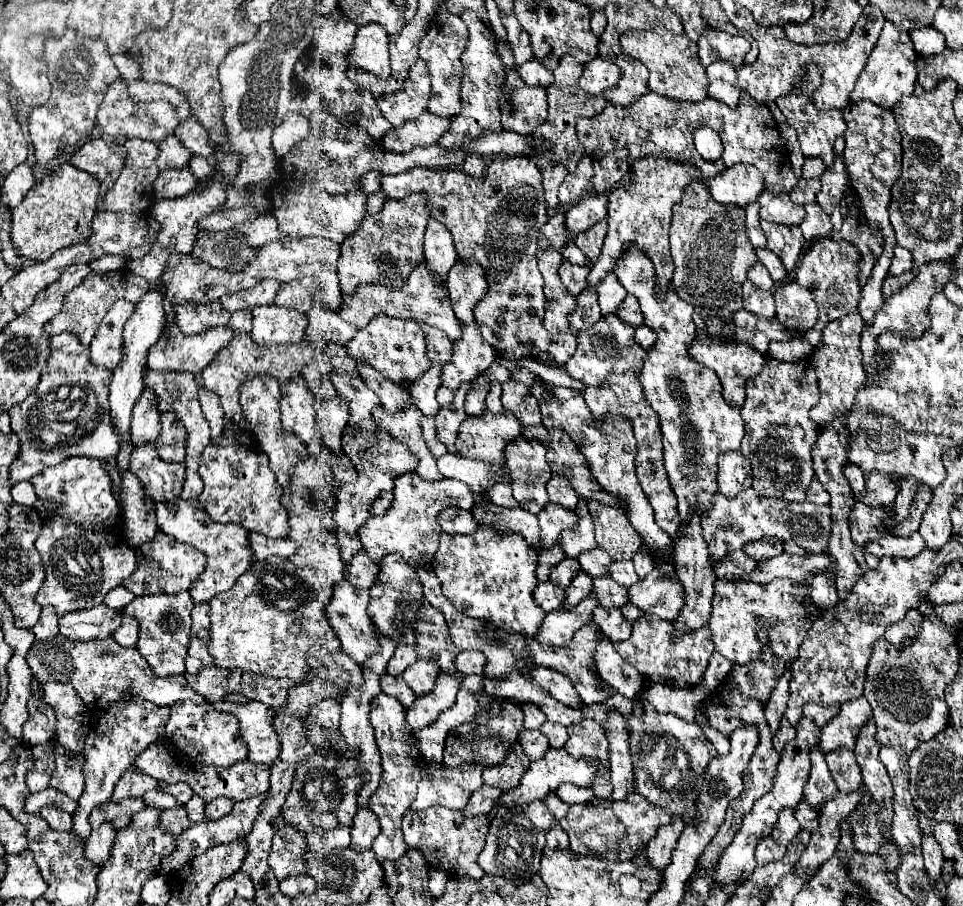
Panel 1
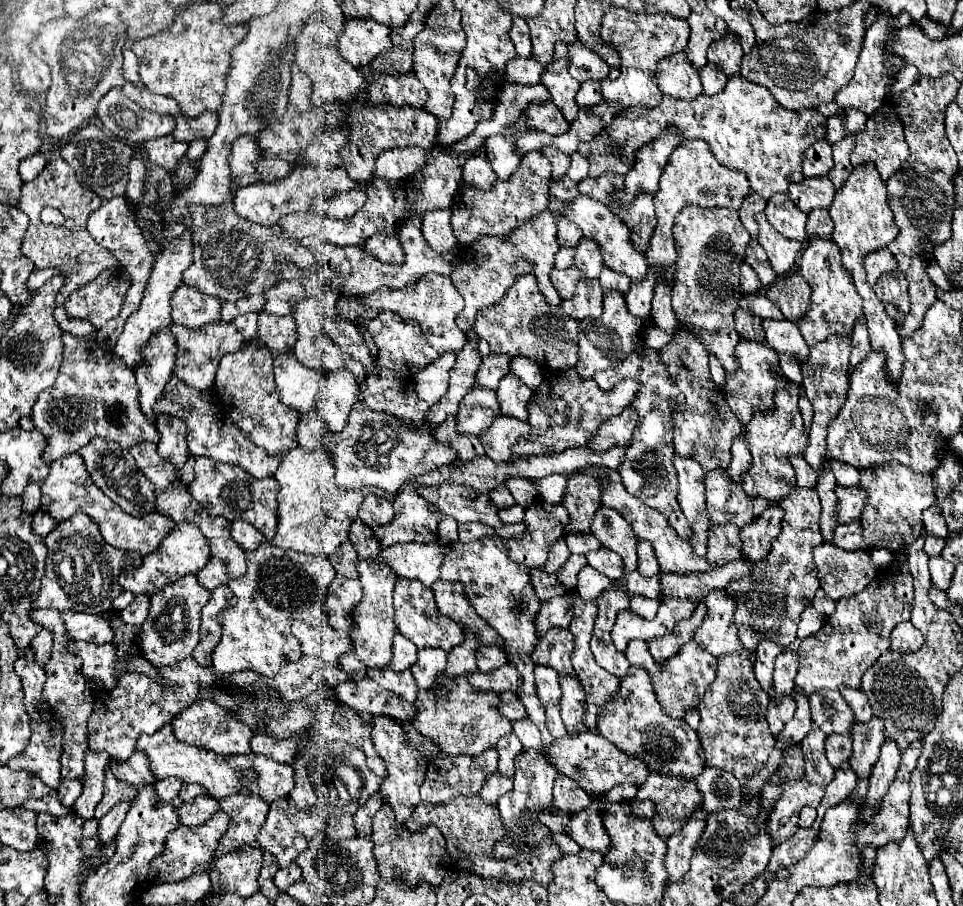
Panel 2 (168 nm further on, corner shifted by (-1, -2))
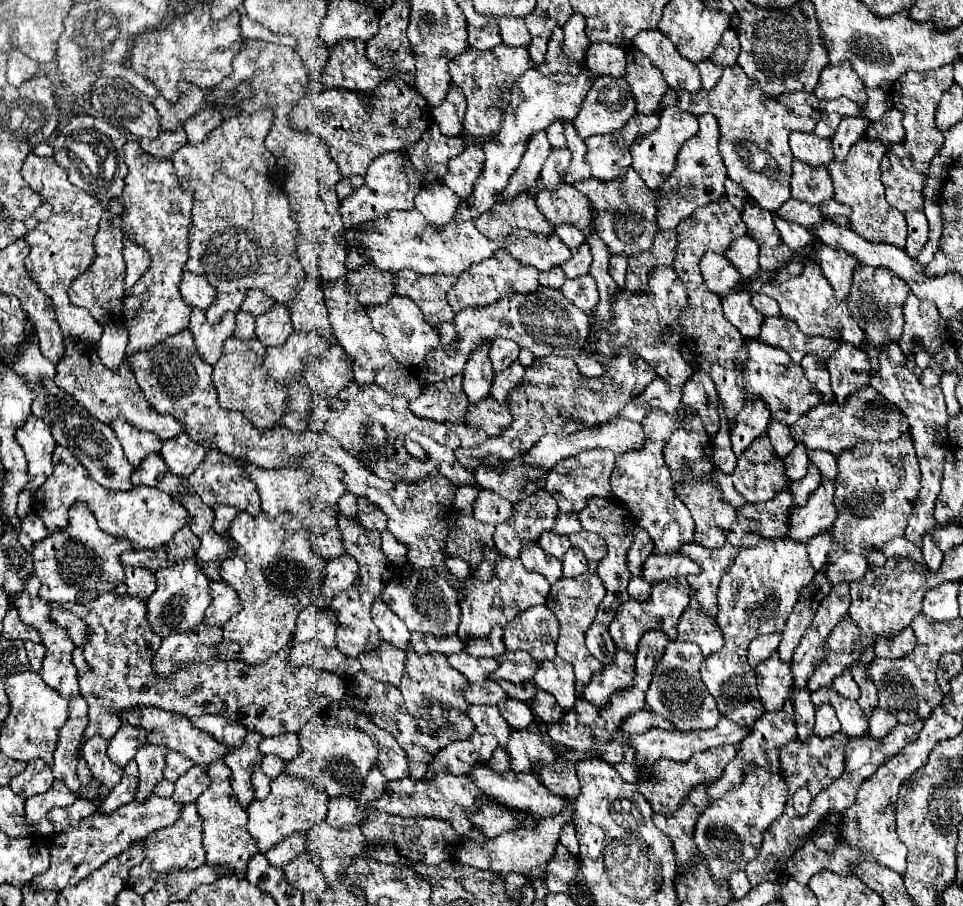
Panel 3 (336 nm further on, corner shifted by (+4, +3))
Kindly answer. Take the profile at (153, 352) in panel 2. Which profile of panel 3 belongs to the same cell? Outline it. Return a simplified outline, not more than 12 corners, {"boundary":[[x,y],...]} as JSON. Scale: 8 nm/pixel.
{"boundary":[[127,141],[123,231],[151,253],[125,297],[127,355],[187,329],[193,193]]}

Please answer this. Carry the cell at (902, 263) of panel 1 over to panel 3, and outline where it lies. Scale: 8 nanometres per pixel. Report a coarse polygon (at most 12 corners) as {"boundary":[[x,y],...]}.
{"boundary":[[821,245],[813,253],[835,299],[849,293],[857,259]]}

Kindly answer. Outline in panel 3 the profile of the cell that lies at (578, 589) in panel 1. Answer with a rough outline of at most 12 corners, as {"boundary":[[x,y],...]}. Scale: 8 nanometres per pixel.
{"boundary":[[545,605],[505,627],[509,651],[555,657],[559,623]]}

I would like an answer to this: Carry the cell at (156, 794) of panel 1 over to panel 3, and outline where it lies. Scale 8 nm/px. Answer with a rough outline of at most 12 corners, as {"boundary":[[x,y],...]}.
{"boundary":[[169,751],[165,779],[175,781],[195,763]]}

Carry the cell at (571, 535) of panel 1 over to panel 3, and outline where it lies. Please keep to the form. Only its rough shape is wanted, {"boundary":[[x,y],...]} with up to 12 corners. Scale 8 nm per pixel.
{"boundary":[[581,451],[553,465],[545,489],[565,513],[611,491],[615,455]]}

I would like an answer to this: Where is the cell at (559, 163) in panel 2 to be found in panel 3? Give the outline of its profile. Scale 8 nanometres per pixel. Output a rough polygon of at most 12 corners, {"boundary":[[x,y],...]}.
{"boundary":[[563,121],[547,127],[547,137],[553,149],[563,149],[565,127]]}

